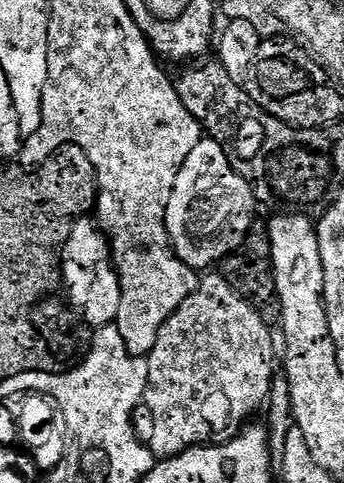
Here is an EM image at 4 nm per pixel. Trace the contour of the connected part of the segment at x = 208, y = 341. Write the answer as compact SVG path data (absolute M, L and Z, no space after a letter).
M222 275L215 277L204 276L200 280L195 293L185 299L185 303L181 305L161 327L161 331L157 335L157 343L151 348L151 352L147 354L147 389L143 392L142 404L147 405L147 413L151 416L151 441L149 440L149 448L151 454L156 459L164 457L176 457L181 455L186 449L192 449L194 445L223 445L227 441L232 441L237 434L248 424L249 419L255 412L262 410L267 404L267 399L271 395L271 382L277 376L277 357L275 361L275 349L277 353L277 341L271 338L273 333L272 326L266 325L261 319L261 315L257 315L257 311L248 301L241 295L237 295L237 291L233 291L233 287L228 283Z

